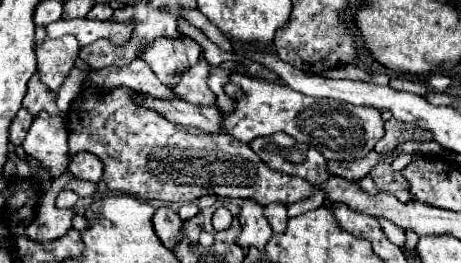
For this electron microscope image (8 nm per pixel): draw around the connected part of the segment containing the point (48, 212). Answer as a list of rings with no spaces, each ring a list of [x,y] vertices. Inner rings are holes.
[[[67,171],[59,178],[51,181],[51,187],[41,196],[37,218],[27,226],[27,236],[33,242],[49,242],[61,238],[71,228],[71,218],[75,216],[73,210],[59,210],[55,206],[56,197],[74,176]]]

